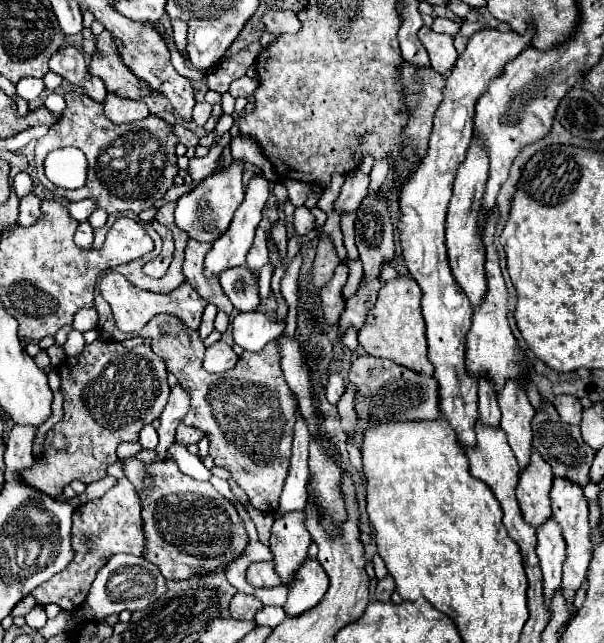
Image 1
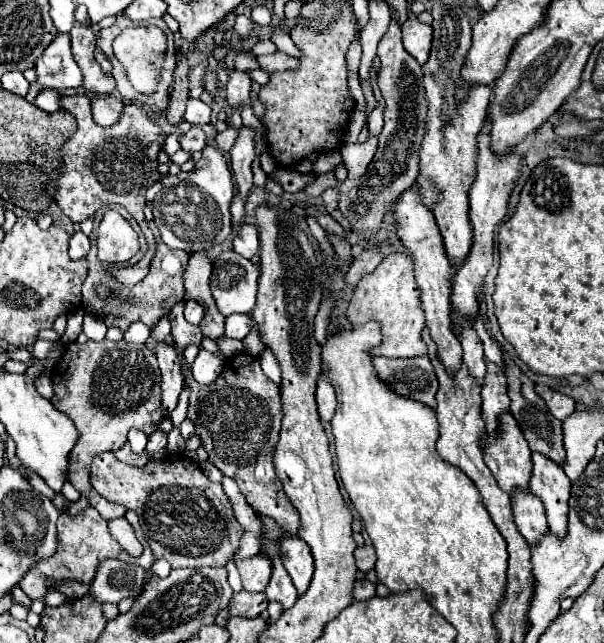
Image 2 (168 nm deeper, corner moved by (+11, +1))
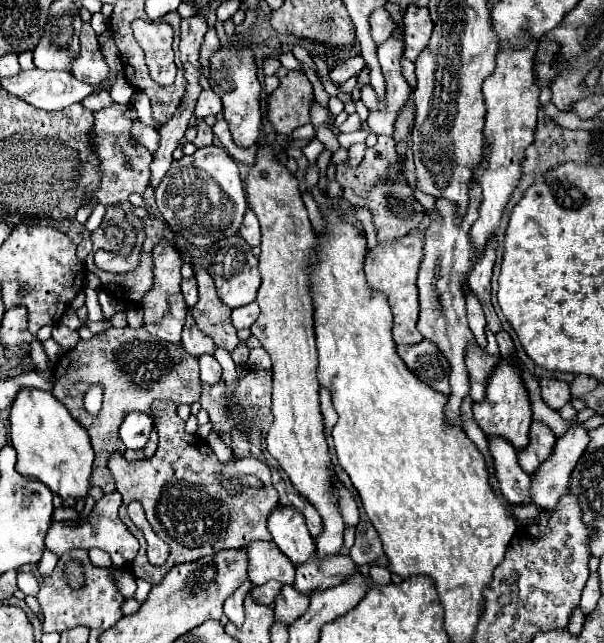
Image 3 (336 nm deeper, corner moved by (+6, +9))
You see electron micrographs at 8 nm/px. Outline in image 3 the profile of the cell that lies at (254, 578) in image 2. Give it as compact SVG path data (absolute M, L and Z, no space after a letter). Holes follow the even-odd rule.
M255 541L245 547L249 555L249 579L253 585L263 585L267 581L279 581L291 585L295 579L295 565L277 549L277 545Z

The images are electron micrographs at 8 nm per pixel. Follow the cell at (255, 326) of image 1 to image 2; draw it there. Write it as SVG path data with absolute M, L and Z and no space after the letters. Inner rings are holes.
M230 315L226 317L226 337L232 337L232 339L244 339L250 331L252 331L252 317L250 315Z

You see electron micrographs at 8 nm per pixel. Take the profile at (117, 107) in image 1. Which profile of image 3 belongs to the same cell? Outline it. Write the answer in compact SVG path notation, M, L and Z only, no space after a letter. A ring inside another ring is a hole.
M97 91L97 93L91 93L89 97L85 97L83 101L81 101L81 105L87 109L87 111L99 111L99 109L105 109L105 107L109 107L113 101L111 101L111 97L109 97L109 93L107 91Z

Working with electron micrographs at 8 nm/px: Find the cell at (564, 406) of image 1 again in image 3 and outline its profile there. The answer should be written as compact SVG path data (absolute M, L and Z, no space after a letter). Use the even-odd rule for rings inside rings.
M539 379L541 397L551 409L561 409L567 401L571 401L571 391L565 381L559 379Z

